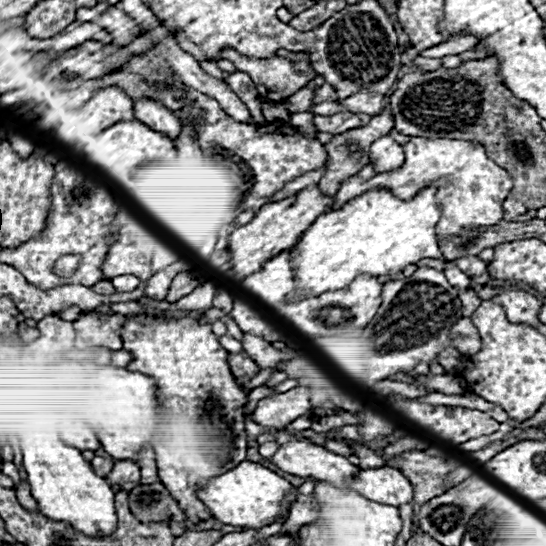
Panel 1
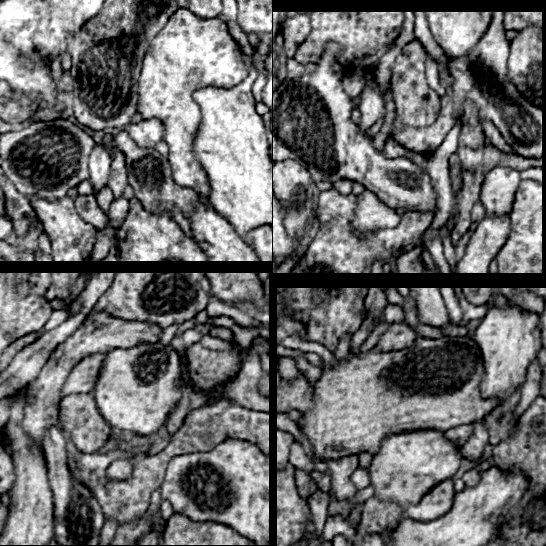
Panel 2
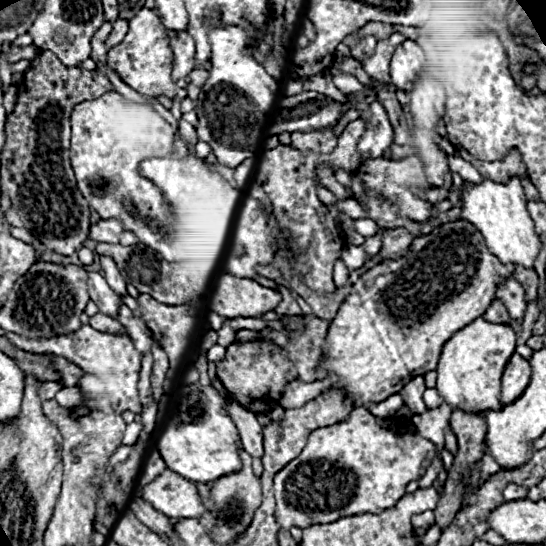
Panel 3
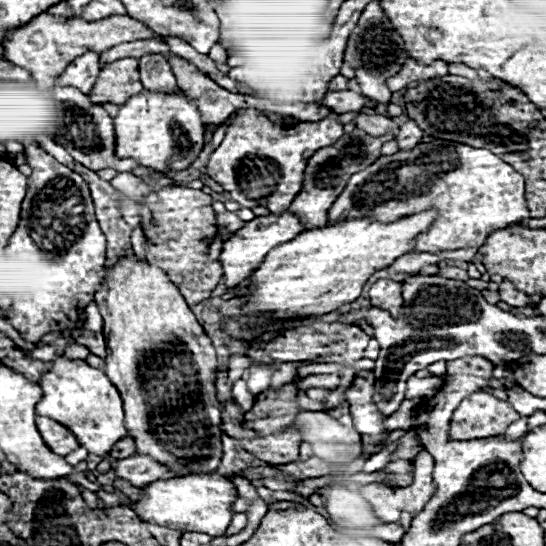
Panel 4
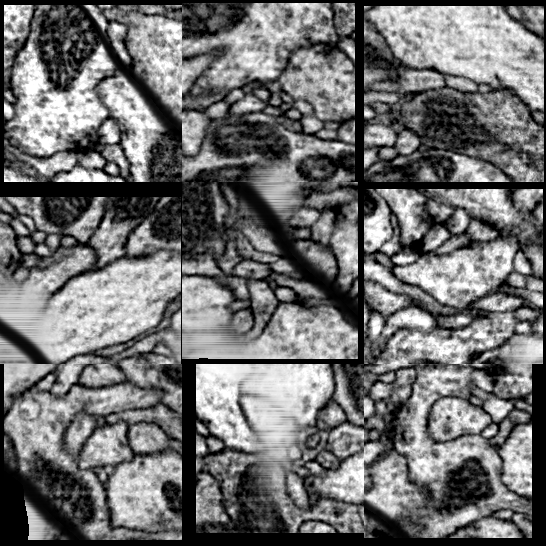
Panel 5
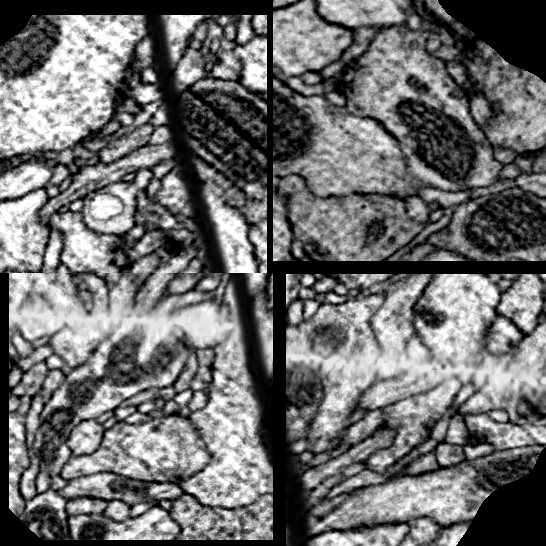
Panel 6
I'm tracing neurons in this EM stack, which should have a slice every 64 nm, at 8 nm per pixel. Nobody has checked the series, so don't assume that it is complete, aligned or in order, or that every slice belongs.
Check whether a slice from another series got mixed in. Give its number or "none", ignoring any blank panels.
none

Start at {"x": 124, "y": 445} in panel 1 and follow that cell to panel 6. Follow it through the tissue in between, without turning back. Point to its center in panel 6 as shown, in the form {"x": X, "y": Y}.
{"x": 295, "y": 39}

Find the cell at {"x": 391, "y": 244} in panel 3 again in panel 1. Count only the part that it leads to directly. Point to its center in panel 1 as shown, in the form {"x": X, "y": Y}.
{"x": 244, "y": 369}

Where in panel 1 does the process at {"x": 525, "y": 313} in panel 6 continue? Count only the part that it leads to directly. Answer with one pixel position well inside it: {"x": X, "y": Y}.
{"x": 109, "y": 106}

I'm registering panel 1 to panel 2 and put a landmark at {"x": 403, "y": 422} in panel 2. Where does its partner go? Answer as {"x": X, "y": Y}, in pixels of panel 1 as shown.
{"x": 156, "y": 394}

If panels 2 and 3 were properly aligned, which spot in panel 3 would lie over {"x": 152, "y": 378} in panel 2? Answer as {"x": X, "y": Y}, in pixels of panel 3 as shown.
{"x": 208, "y": 418}

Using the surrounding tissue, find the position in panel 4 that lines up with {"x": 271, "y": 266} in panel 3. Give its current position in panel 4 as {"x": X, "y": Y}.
{"x": 264, "y": 289}

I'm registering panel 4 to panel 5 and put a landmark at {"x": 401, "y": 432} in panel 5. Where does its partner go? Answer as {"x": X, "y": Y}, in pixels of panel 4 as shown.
{"x": 430, "y": 428}

